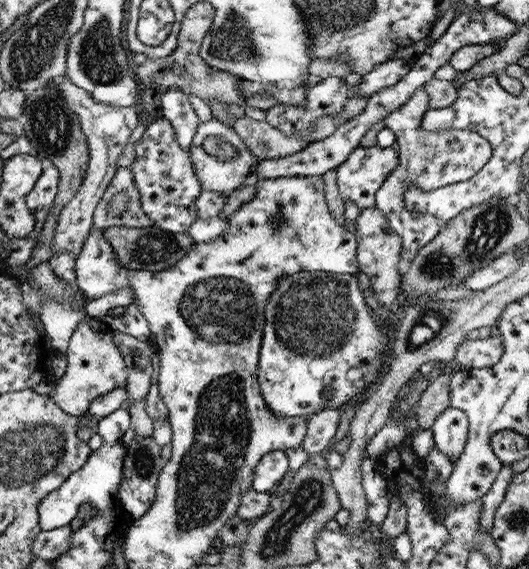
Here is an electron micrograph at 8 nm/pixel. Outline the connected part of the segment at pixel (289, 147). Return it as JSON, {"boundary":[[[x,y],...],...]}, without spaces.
{"boundary":[[[358,95],[349,97],[345,104],[345,109],[340,114],[337,114],[337,116],[323,116],[318,120],[317,124],[313,124],[311,128],[307,128],[304,132],[293,134],[292,136],[285,136],[285,134],[282,134],[275,126],[268,124],[266,121],[254,120],[246,116],[237,118],[231,124],[231,127],[234,129],[234,132],[240,135],[244,144],[254,156],[257,156],[260,160],[266,160],[269,158],[290,156],[313,142],[324,140],[324,138],[332,134],[333,130],[336,130],[338,126],[344,124],[349,118],[358,116],[366,105],[367,100],[364,97],[359,97]]]}

